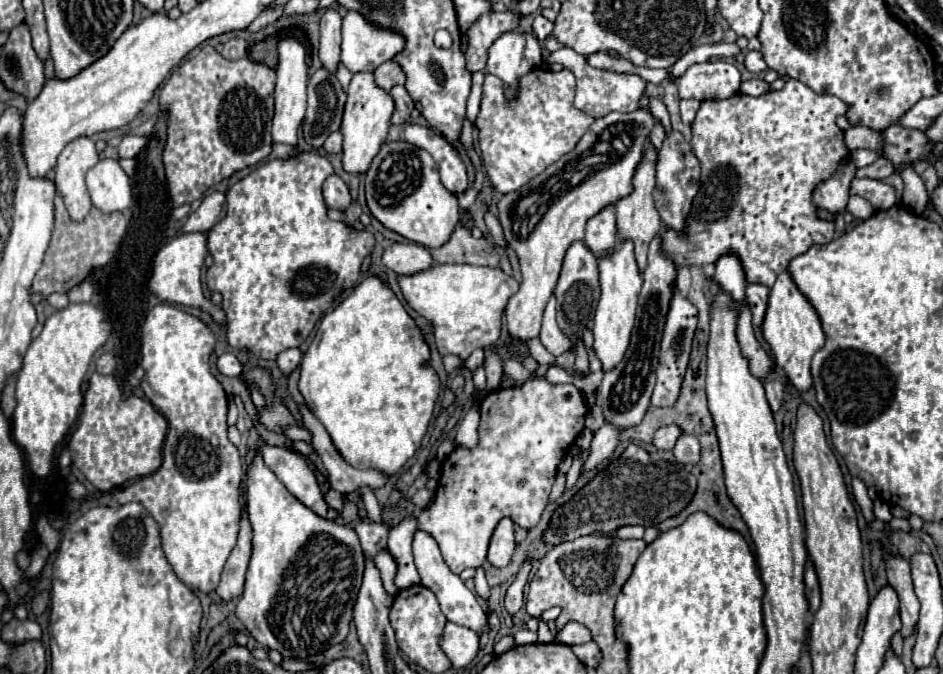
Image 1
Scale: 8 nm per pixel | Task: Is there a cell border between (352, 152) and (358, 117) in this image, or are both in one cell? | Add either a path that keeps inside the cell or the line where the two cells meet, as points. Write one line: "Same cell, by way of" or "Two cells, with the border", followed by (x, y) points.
Same cell, by way of (353, 152)

